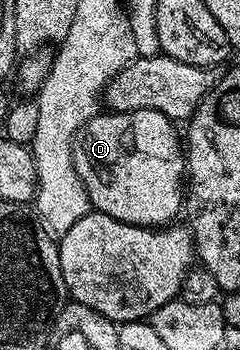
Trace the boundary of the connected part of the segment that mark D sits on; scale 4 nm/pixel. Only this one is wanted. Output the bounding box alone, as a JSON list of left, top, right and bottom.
[72,111,186,227]

